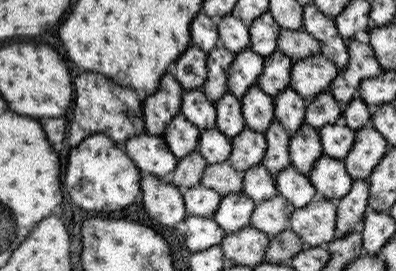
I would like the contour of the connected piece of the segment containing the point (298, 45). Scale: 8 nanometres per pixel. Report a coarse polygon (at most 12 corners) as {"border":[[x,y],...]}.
{"border":[[280,28],[276,48],[293,62],[319,54],[303,29]]}

